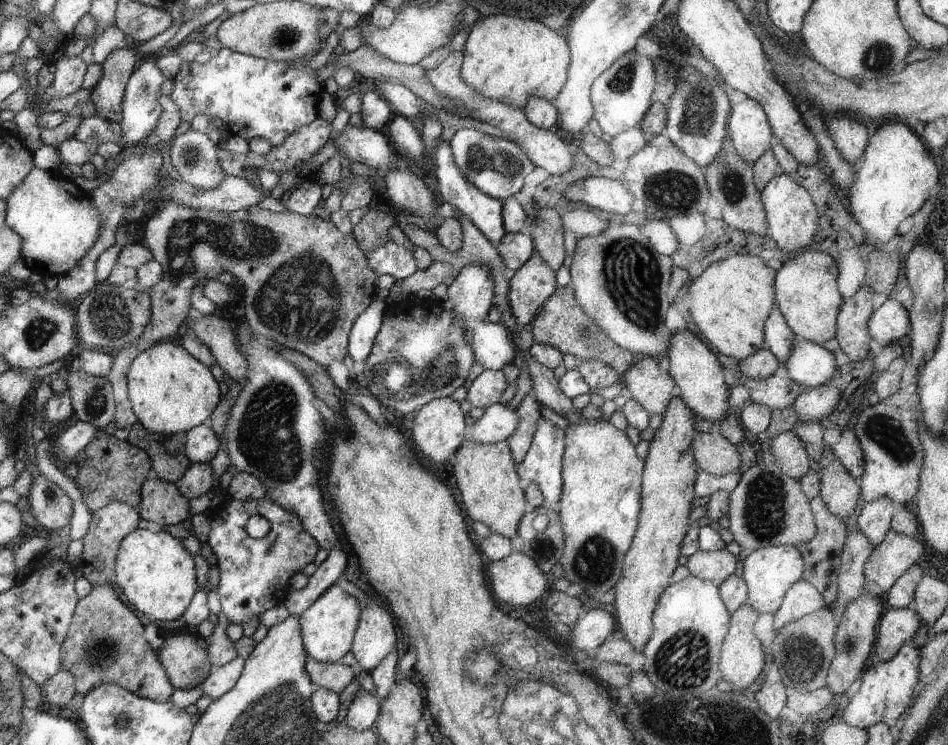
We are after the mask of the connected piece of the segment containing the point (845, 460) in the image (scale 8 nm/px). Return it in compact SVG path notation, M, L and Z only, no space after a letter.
M845 428L839 436L837 442L829 444L829 448L833 450L833 456L843 464L843 468L855 478L859 480L863 474L863 450L859 446L859 440L855 436L855 432L851 432L849 428Z

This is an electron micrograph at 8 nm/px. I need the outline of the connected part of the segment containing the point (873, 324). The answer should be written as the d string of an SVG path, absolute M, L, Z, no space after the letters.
M885 300L867 320L867 332L871 340L875 340L881 346L895 344L903 336L907 336L911 330L909 324L909 310L897 304L897 300Z

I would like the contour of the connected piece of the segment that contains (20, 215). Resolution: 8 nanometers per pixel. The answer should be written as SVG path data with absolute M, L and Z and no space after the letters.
M33 168L5 204L7 226L23 240L23 264L31 274L35 272L43 280L49 276L61 278L69 274L97 242L101 226L99 212L91 206L89 196L73 184L73 180L57 176L57 172Z

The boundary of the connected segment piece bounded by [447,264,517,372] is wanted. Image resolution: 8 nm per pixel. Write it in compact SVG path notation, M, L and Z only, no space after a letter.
M469 264L469 266L461 268L459 274L447 286L447 296L453 300L453 312L457 314L459 320L465 322L465 332L467 332L467 338L473 346L473 354L475 354L477 362L485 370L499 370L501 372L503 366L513 364L513 358L517 354L517 340L505 324L499 324L499 322L485 324L481 320L487 314L487 310L491 308L493 294L495 294L495 282L493 282L489 268L483 264Z

